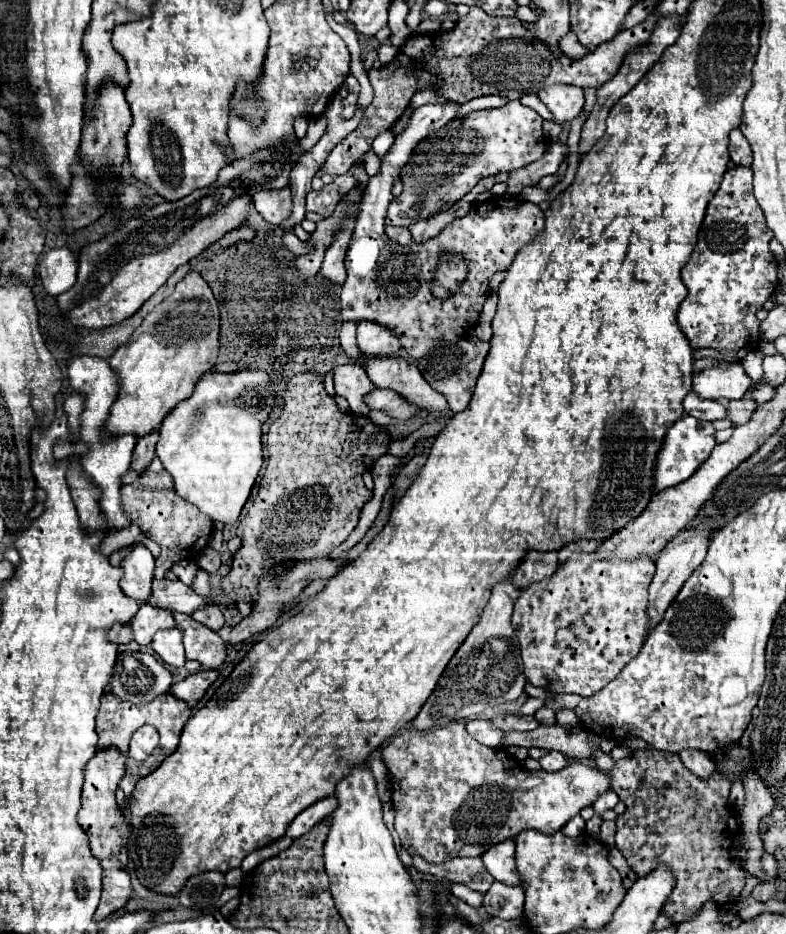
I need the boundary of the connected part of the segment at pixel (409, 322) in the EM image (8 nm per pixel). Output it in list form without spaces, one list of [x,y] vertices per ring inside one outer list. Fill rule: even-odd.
[[[446,102],[426,104],[412,112],[408,128],[396,136],[392,150],[382,158],[380,174],[370,178],[346,254],[348,278],[340,294],[342,320],[372,320],[394,330],[402,342],[402,348],[412,358],[422,358],[436,346],[446,346],[468,336],[478,324],[482,306],[490,294],[490,278],[500,270],[508,270],[518,250],[530,244],[530,240],[534,240],[534,236],[538,236],[538,232],[544,228],[544,212],[540,206],[518,196],[494,196],[492,200],[482,202],[482,206],[472,208],[468,216],[456,218],[436,238],[424,244],[400,246],[384,234],[386,206],[392,202],[392,182],[400,178],[400,170],[412,156],[414,146],[426,136],[438,132],[458,114],[458,110],[460,104]],[[444,252],[454,252],[468,260],[468,278],[454,296],[448,300],[438,300],[430,294],[430,282]]]

